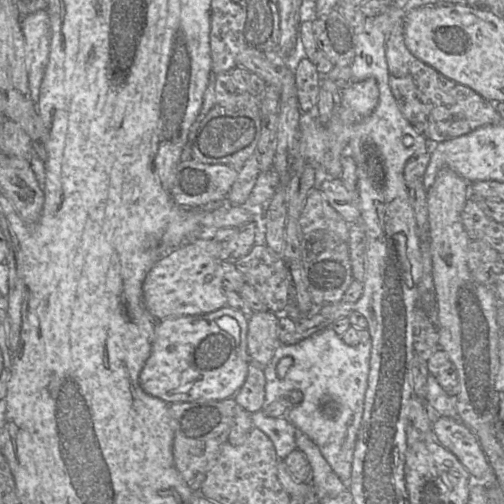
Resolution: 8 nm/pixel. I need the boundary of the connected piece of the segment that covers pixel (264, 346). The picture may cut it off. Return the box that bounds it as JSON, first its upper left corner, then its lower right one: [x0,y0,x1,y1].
[247,311,282,366]

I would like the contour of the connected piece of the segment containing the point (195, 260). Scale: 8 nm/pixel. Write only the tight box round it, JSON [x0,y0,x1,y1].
[143,238,227,320]

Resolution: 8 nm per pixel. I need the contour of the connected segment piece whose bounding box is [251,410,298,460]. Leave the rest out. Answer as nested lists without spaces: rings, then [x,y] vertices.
[[[263,410],[251,413],[254,427],[260,429],[272,441],[280,460],[297,449],[298,429],[286,417],[269,417]]]

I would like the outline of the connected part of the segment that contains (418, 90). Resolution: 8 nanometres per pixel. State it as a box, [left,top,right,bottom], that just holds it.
[385,1,503,143]

